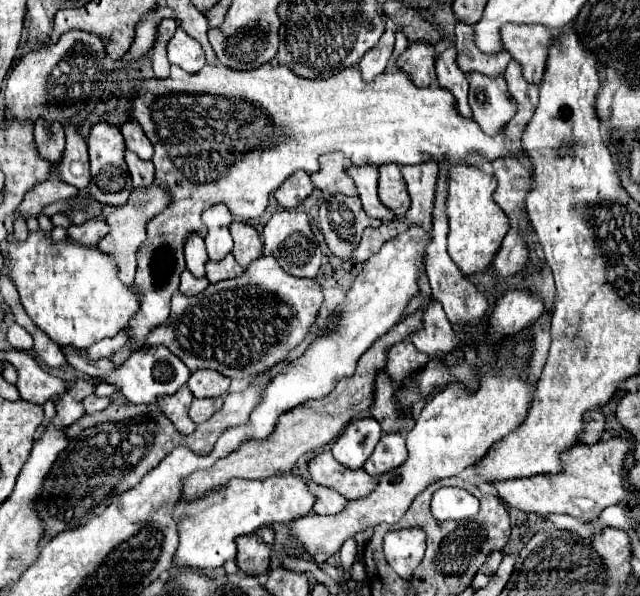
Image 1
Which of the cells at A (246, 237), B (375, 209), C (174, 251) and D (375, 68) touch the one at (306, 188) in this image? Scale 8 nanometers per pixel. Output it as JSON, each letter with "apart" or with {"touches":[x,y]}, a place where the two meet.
{"A":"apart","B":"apart","C":{"touches":[289,176]},"D":"apart"}

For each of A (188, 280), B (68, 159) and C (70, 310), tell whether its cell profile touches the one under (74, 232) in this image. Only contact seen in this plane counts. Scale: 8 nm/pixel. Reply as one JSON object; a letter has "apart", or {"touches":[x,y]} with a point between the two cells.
{"A":"apart","B":"apart","C":{"touches":[80,244]}}

